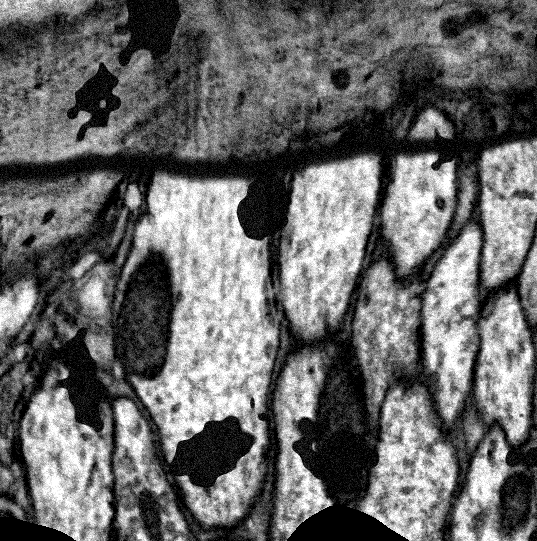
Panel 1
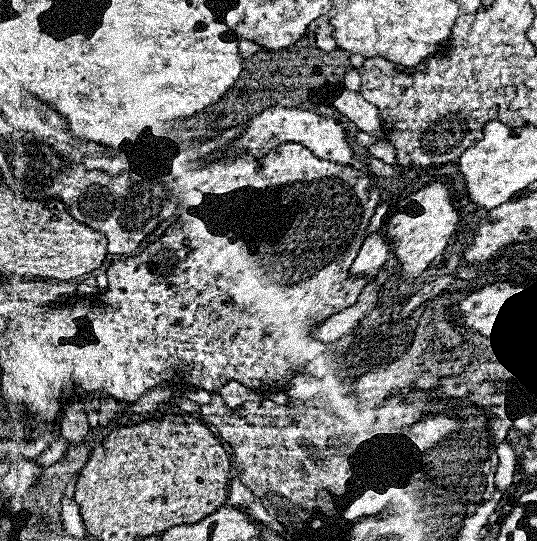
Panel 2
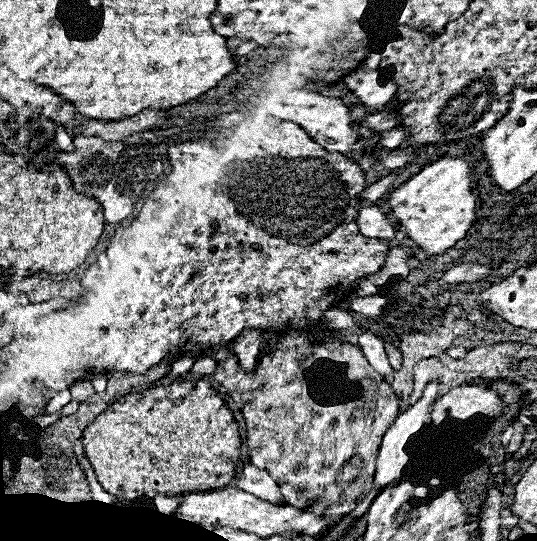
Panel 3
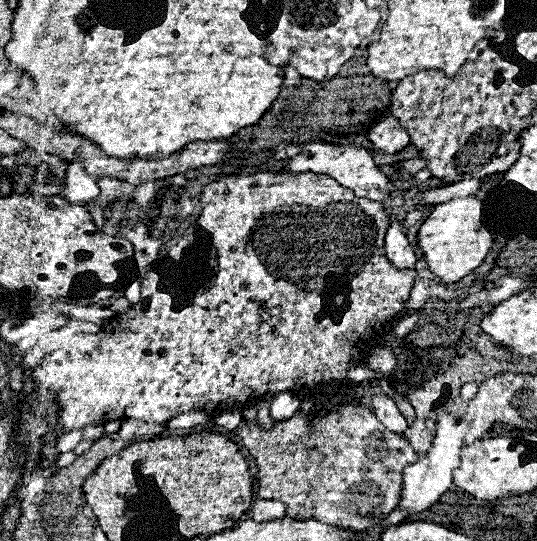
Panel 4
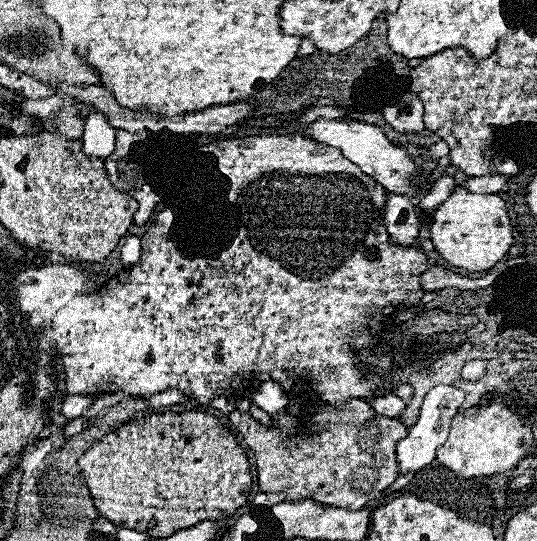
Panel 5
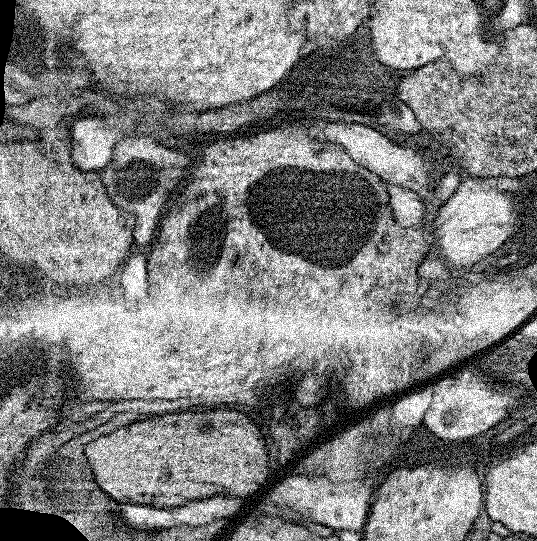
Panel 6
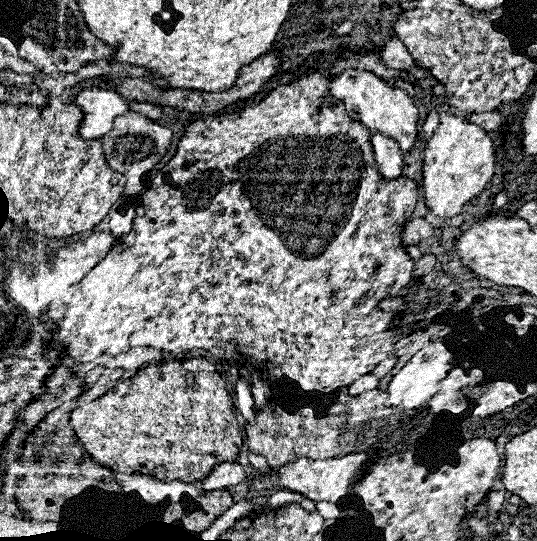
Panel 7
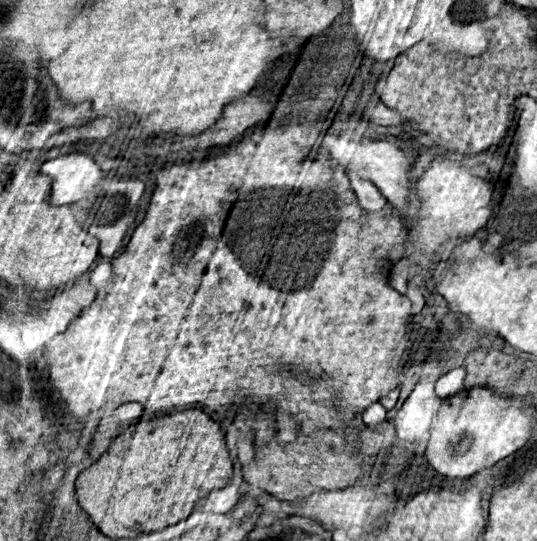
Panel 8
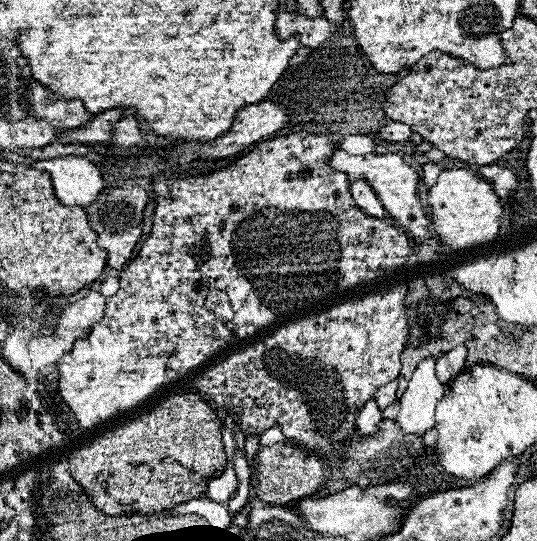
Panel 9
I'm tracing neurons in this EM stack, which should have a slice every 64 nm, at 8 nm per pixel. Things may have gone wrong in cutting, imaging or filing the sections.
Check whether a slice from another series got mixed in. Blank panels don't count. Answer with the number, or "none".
1

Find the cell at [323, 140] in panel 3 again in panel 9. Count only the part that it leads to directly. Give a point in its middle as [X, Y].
[395, 183]

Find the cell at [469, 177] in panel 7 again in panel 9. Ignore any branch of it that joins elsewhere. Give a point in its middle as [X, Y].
[467, 213]

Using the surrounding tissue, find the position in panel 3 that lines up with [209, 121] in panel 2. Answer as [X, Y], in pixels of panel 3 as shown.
[196, 111]

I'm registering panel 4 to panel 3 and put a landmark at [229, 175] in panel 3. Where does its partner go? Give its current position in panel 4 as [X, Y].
[261, 234]

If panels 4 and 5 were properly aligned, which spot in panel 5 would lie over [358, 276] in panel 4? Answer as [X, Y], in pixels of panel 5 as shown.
[352, 259]

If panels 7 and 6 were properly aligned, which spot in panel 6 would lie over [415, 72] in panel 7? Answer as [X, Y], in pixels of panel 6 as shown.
[425, 134]

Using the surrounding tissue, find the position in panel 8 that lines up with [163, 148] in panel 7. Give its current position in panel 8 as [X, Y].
[136, 206]

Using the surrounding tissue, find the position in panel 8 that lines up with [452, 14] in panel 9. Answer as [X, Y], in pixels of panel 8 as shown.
[445, 2]

